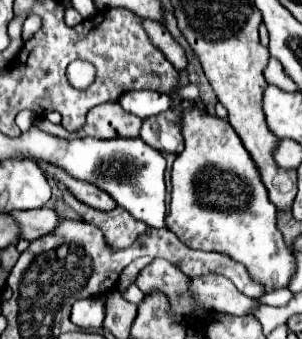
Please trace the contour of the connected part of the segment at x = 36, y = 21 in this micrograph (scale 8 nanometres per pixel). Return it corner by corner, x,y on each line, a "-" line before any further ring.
29,16
23,23
22,26
22,38
23,41
31,39
35,32
41,27
41,18
39,16

